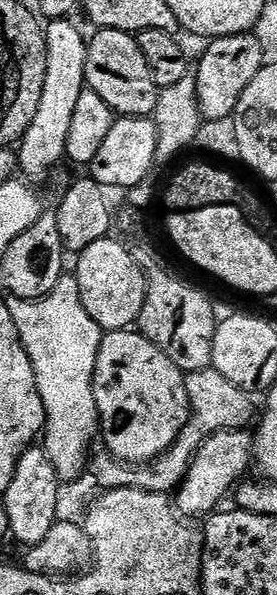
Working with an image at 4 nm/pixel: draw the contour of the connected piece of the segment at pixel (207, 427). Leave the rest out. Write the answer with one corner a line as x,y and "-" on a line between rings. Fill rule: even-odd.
191,370
185,374
185,387
189,397
189,419
179,432
179,436
172,446
166,448
159,457
153,459
151,468
145,464
121,462
108,452
94,453
90,457
87,467
88,477
93,477
101,485
102,491
106,490
142,490
156,494
172,495
185,478
189,465
197,450
211,436
224,430
244,430
254,421
253,402
250,391
241,390
227,376
218,370

